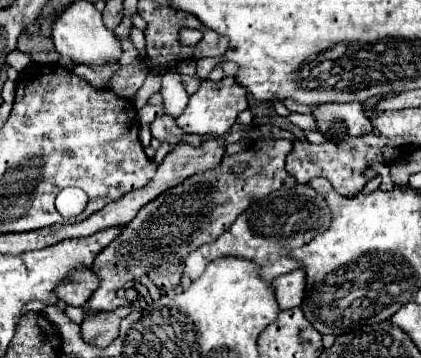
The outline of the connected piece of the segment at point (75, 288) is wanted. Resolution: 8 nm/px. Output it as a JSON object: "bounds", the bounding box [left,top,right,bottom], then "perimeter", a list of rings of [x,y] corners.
{"bounds":[55,270,99,306],"perimeter":[[[77,270],[67,282],[55,288],[55,294],[69,306],[85,306],[97,286],[99,278],[91,270]]]}

